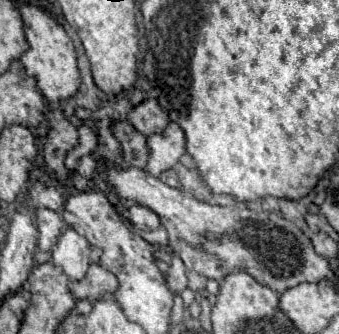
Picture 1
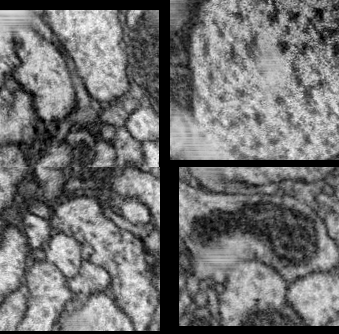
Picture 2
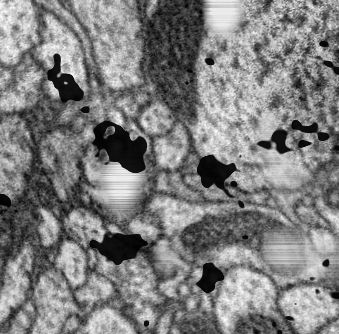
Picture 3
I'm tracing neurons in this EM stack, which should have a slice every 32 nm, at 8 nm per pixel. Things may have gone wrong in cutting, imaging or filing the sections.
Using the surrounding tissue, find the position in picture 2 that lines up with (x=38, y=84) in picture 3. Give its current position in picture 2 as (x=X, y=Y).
(x=31, y=108)

